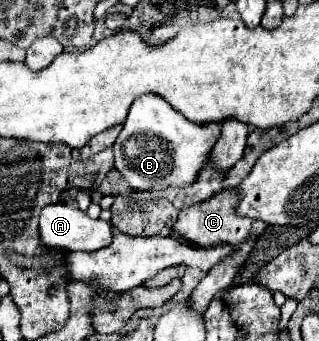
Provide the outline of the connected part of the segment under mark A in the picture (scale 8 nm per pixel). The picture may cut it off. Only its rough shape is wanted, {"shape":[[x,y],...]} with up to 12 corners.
{"shape":[[70,204],[40,214],[48,248],[96,252],[112,242],[112,224]]}

